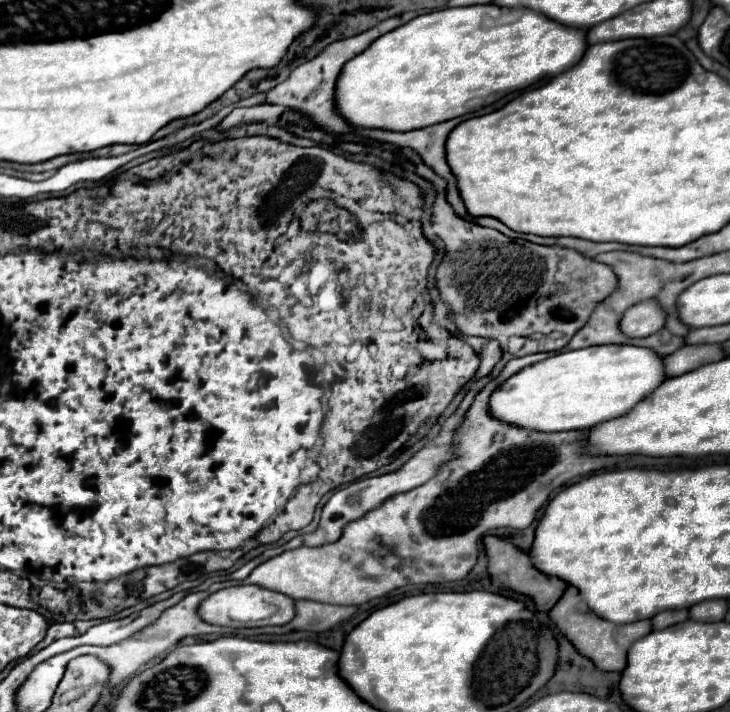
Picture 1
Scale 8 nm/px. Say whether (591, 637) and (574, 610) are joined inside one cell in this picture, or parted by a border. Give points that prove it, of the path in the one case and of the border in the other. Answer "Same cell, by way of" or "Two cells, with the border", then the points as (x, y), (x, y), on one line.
Same cell, by way of (582, 624)

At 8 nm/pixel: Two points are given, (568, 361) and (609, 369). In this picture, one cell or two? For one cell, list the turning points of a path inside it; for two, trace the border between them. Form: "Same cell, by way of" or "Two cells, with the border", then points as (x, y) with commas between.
Same cell, by way of (588, 368)

